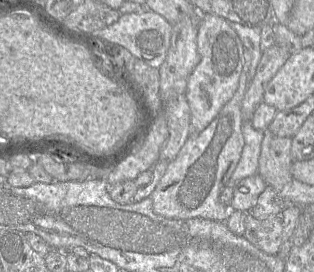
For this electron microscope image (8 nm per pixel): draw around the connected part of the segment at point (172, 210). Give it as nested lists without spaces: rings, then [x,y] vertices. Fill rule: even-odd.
[[[244,48],[243,56],[243,69],[234,96],[203,131],[190,135],[151,194],[156,214],[169,219],[204,218],[226,223],[231,210],[221,203],[220,193],[234,172],[244,147],[241,106],[247,91],[252,55]]]

